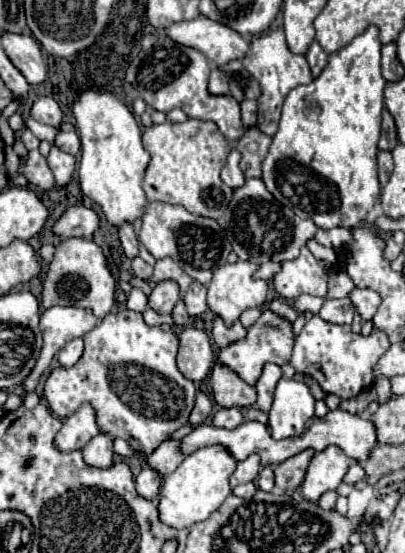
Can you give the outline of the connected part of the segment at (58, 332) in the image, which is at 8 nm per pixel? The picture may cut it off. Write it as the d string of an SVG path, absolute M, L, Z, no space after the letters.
M59 305L45 309L41 315L43 349L41 349L41 355L37 359L35 369L25 379L25 391L31 391L33 387L37 387L39 377L49 367L53 355L61 347L65 347L75 337L83 337L85 333L89 333L97 323L99 323L99 319L93 317L93 313L89 313L89 309L59 307Z

